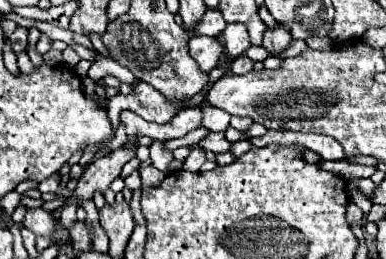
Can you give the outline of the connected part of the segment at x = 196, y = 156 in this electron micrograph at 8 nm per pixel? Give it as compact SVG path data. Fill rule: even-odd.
M193 148L191 154L187 156L187 160L183 162L183 168L189 170L189 172L197 172L205 160L207 160L207 158L205 158L205 152L199 150L199 148Z

